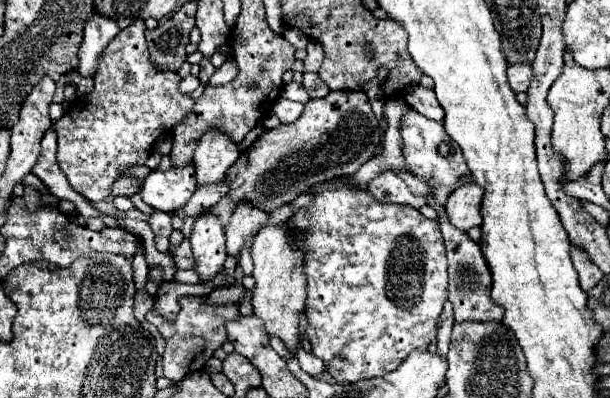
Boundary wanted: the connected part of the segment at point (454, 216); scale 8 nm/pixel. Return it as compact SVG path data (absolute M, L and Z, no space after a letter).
M475 184L473 186L461 186L461 188L451 192L445 210L447 210L449 222L457 230L467 232L467 230L481 224L481 214L479 214L481 196L483 196L483 188L479 188Z

